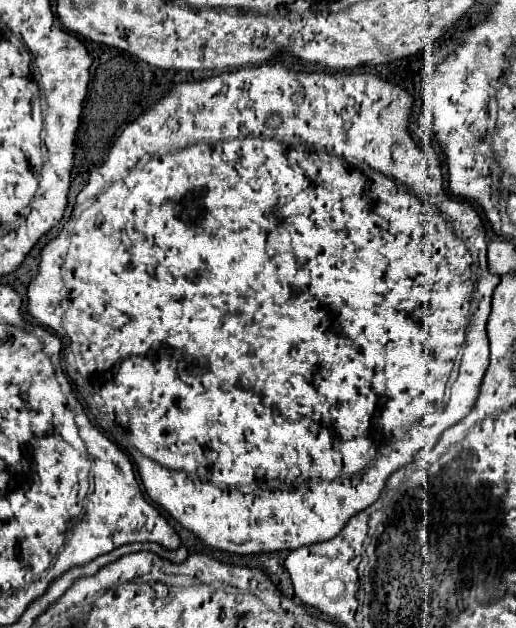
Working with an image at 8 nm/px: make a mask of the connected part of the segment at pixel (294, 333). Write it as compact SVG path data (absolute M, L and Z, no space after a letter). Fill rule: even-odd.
M271 60L271 62L265 62L265 64L259 64L259 66L245 66L245 68L239 68L239 70L233 70L233 72L223 72L219 76L211 76L211 78L205 78L205 80L197 80L197 82L183 82L183 84L177 84L173 86L161 100L155 100L147 112L143 112L137 120L133 120L113 142L111 150L109 150L109 158L97 168L91 172L89 176L89 182L87 186L79 192L79 196L76 198L76 205L72 211L71 218L64 226L60 234L51 240L47 246L45 246L45 252L41 250L41 262L39 262L39 272L37 276L31 280L29 288L27 288L27 314L37 322L41 324L43 328L59 334L63 338L63 346L66 346L62 350L64 355L64 366L67 375L70 377L72 383L74 384L77 392L82 396L85 401L88 411L95 416L95 420L101 430L111 436L111 440L115 440L129 456L131 454L143 454L140 458L136 459L135 466L139 470L139 476L143 480L143 486L149 494L151 500L155 500L159 506L163 506L177 522L181 522L185 528L189 528L191 532L195 532L205 544L217 548L217 550L225 550L225 552L231 552L231 554L255 554L255 552L275 552L275 550L295 550L295 548L301 548L301 546L307 546L307 544L317 544L317 542L323 542L323 540L331 540L333 536L339 534L339 530L345 526L345 522L355 516L357 512L365 510L367 506L371 506L383 486L385 486L385 480L389 478L391 472L397 470L395 466L395 454L397 450L403 450L403 454L407 456L407 462L411 462L413 458L413 448L417 448L417 444L413 442L411 438L411 426L429 426L429 442L431 442L431 448L435 446L435 442L439 440L441 432L445 432L447 428L451 428L453 424L457 424L461 418L465 418L471 408L475 406L475 400L479 396L479 388L481 388L481 380L483 380L483 374L489 366L489 340L487 340L487 318L491 314L491 292L493 292L493 284L497 280L497 276L485 276L483 280L479 277L479 269L481 274L483 270L489 270L487 264L487 242L485 242L485 222L481 220L479 212L465 200L459 200L459 198L451 198L445 188L443 188L443 172L441 172L441 160L439 160L439 154L435 152L433 146L421 146L409 132L409 118L411 118L411 112L413 112L413 94L407 92L405 88L401 88L399 84L393 84L393 82L387 82L379 76L373 76L373 74L349 74L349 72L315 72L315 70L293 70L291 66L287 66L282 60ZM297 92L303 92L303 102L297 104L293 102L293 96ZM269 114L279 114L281 118L281 126L275 128L275 130L269 130L265 126L265 118ZM272 136L299 136L301 142L307 142L309 146L297 142L295 146L287 146L287 142L279 142L279 138L272 138ZM355 158L355 164L351 164L349 159ZM449 218L455 226L455 230L467 240L467 246L463 246L463 238L459 238L459 234L455 234L455 230L451 230L451 224L445 220ZM449 398L445 410L441 414L437 414L439 410L439 404Z

